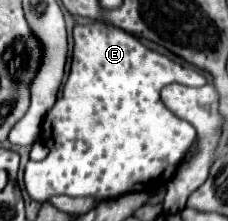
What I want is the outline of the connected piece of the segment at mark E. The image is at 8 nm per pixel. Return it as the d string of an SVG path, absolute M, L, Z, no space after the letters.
M92 22L74 26L74 52L68 80L62 90L62 98L56 100L52 110L42 122L40 142L50 148L50 154L40 162L28 162L24 172L24 184L32 200L46 202L52 196L94 196L94 198L116 198L138 184L152 184L160 176L160 184L166 184L186 150L196 138L196 130L186 120L174 116L160 100L162 86L172 82L188 86L204 86L206 80L196 68L182 66L170 58L146 48L136 36L108 24Z

